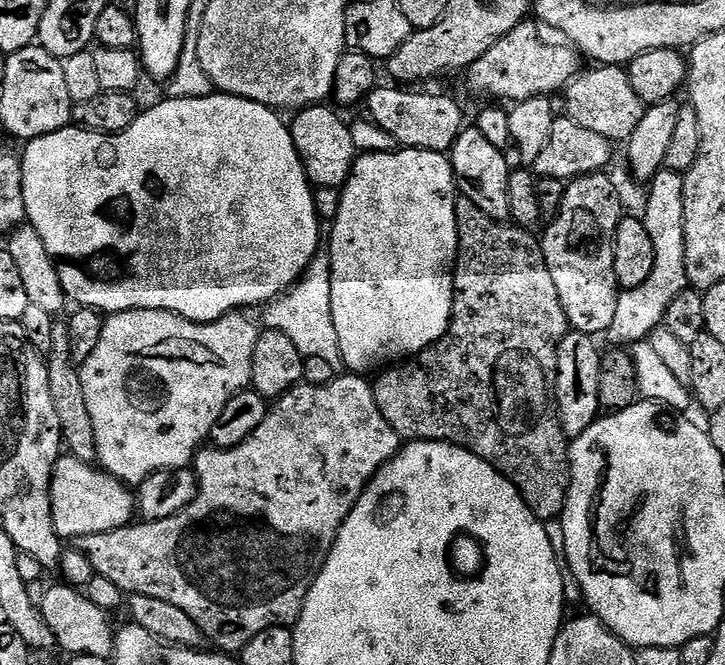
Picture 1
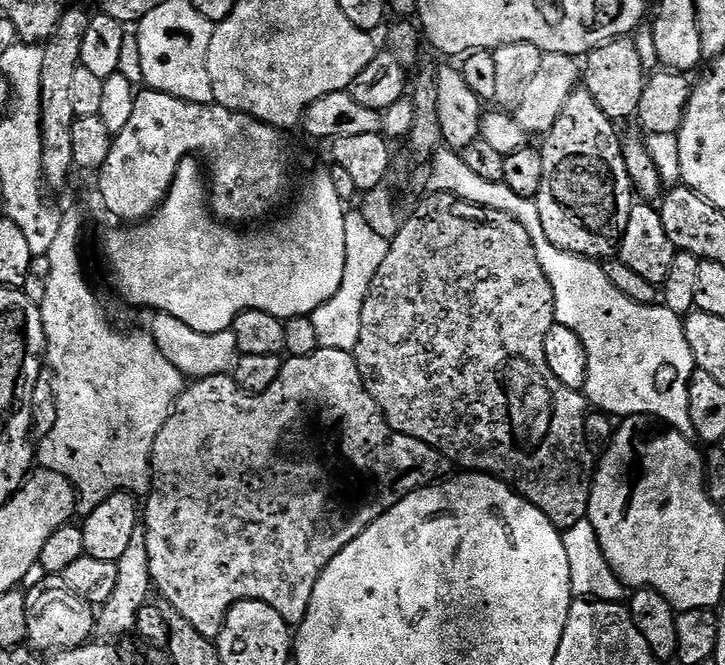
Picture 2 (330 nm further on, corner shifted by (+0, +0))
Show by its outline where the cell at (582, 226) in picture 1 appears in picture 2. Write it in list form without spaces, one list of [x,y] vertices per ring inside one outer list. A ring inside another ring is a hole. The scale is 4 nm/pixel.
[[[577,86],[570,94],[570,98],[566,98],[566,106],[562,110],[562,114],[558,114],[558,122],[554,122],[554,126],[543,137],[544,144],[540,148],[542,154],[542,186],[535,196],[535,201],[538,206],[539,217],[542,220],[542,228],[545,230],[546,238],[552,243],[552,248],[557,253],[569,252],[575,256],[587,256],[589,260],[597,262],[607,261],[609,258],[617,255],[620,240],[624,237],[624,231],[628,225],[628,219],[632,213],[632,206],[634,203],[634,189],[630,174],[626,168],[626,158],[623,157],[622,136],[616,133],[617,126],[614,120],[608,117],[599,108],[597,102],[588,92],[584,86]]]

